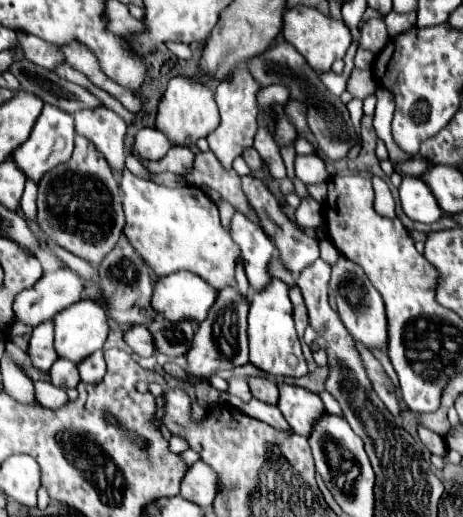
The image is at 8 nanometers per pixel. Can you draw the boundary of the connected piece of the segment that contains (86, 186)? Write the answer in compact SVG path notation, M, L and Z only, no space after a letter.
M76 135L70 161L48 171L38 183L38 221L50 241L70 253L100 263L124 229L122 199L106 159L86 137Z

